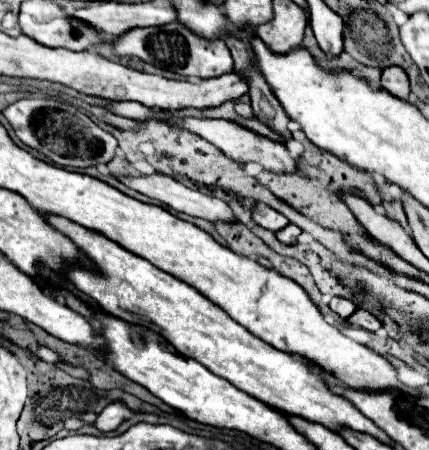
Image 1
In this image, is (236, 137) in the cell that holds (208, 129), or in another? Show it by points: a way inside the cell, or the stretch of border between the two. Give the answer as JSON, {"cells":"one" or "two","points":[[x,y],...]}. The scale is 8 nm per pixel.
{"cells":"one","points":[[222,132]]}

